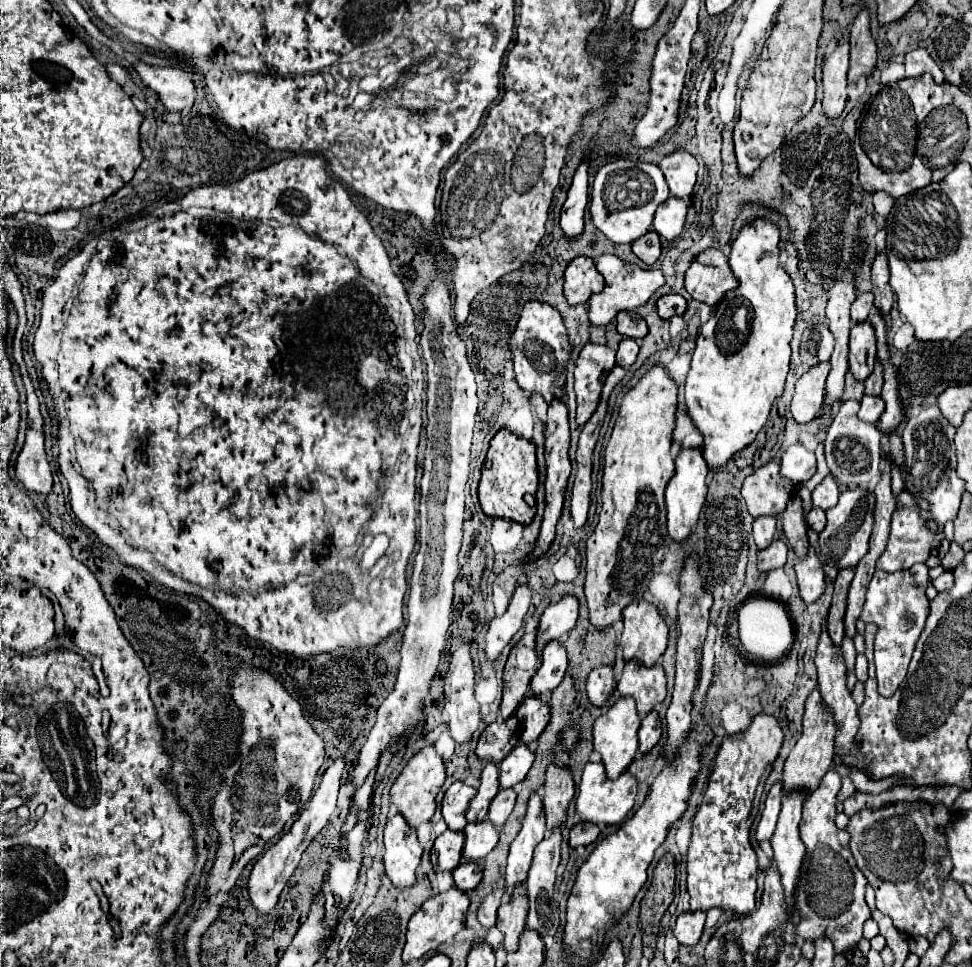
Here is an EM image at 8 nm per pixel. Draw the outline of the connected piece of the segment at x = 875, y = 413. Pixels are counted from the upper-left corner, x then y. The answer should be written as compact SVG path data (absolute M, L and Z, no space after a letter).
M864 395L862 401L860 401L860 413L858 413L858 417L864 419L864 421L868 421L868 423L876 423L880 419L882 411L884 411L884 401L880 397L868 397L868 395Z

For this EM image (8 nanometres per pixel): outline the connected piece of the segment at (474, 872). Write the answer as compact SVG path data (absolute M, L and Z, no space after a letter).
M460 863L454 871L452 871L456 889L468 893L472 889L478 887L480 879L482 879L482 869L476 863Z

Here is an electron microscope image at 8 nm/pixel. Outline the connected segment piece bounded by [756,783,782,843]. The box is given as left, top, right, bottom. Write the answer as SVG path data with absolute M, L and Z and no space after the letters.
M776 783L776 785L768 791L766 807L764 807L762 819L760 819L758 829L756 829L756 839L758 839L760 843L762 843L762 841L768 841L768 839L774 835L780 809L782 809L782 783Z

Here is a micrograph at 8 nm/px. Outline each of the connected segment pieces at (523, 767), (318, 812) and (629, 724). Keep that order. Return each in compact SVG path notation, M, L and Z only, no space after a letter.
M520 743L516 745L508 757L504 757L504 761L500 763L500 787L508 789L508 787L516 787L526 773L530 771L534 761L534 753L528 745Z
M336 759L322 775L322 781L320 781L320 787L316 789L316 793L312 795L312 799L306 803L306 807L300 811L298 819L292 823L290 831L286 831L278 843L274 843L262 857L258 857L258 861L254 863L254 869L250 873L250 879L248 879L248 895L250 895L250 901L256 909L256 913L260 917L264 915L270 915L278 903L278 897L282 893L282 889L286 887L288 879L292 877L298 861L300 861L300 855L304 853L304 849L310 845L310 841L314 839L314 835L320 833L320 829L328 823L328 817L332 815L332 811L336 809L336 797L338 797L338 787L340 787L340 777L342 777L342 771L344 771L344 759Z
M620 697L616 701L614 707L610 707L610 711L602 713L598 721L594 721L594 751L598 751L602 755L602 763L606 767L606 775L608 779L616 779L620 777L628 765L634 761L634 755L638 751L638 727L640 727L640 717L636 713L636 705L632 699L628 697Z

